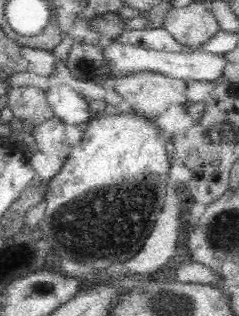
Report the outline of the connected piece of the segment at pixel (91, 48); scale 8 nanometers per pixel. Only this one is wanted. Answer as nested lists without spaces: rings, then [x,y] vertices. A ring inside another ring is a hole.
[[[74,42],[67,56],[67,67],[76,80],[92,80],[108,88],[114,84],[110,77],[108,59],[104,57],[103,46],[94,43]]]

